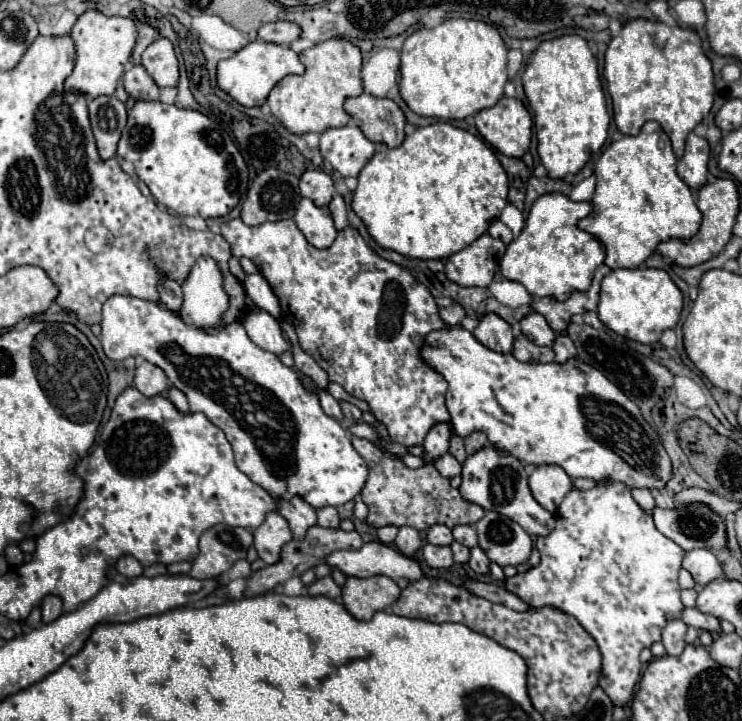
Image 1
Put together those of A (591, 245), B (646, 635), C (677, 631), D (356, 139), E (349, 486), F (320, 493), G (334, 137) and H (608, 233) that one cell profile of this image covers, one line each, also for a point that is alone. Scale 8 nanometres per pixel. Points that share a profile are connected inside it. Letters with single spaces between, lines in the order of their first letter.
A
B
C
D G
E F
H

